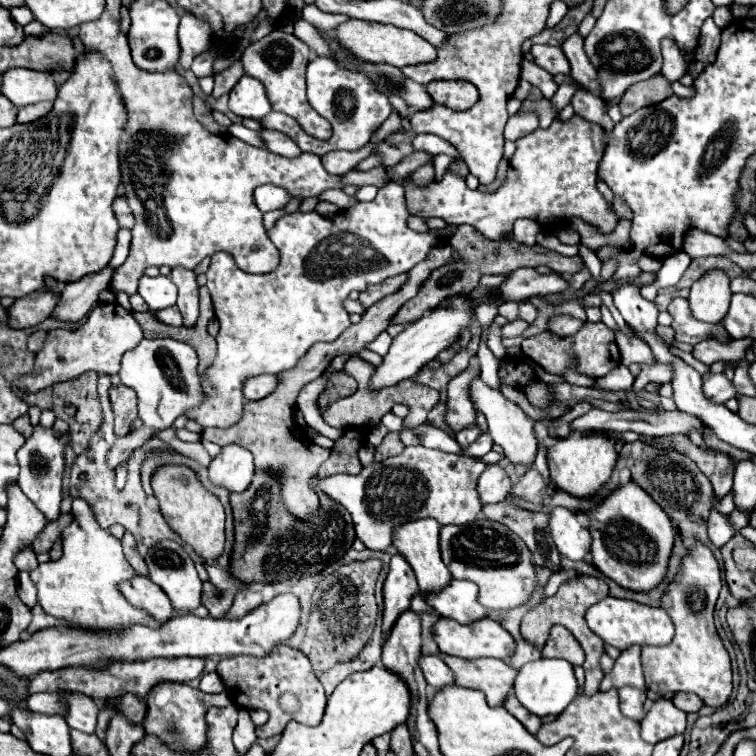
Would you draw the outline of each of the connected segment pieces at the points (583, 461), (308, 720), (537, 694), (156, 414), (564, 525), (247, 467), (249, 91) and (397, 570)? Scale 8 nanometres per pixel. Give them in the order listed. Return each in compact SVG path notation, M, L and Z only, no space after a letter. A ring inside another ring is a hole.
M570 430L566 438L558 438L554 446L548 448L548 468L550 478L556 488L576 496L576 498L590 498L612 474L616 464L616 438L604 432L578 432Z
M278 646L264 658L254 658L254 656L224 658L218 664L218 674L224 680L232 702L236 702L238 706L246 710L260 708L270 714L270 720L264 726L256 728L258 738L272 738L276 734L282 734L282 730L286 728L290 720L296 720L308 726L316 726L322 722L324 708L326 708L326 694L312 666L308 664L308 658L300 650L294 650L290 646ZM284 692L292 692L300 702L300 708L292 714L280 708L280 696Z
M540 658L536 662L528 662L526 666L520 668L520 672L518 672L516 680L514 680L514 694L520 700L520 704L528 712L532 712L532 714L536 714L540 718L544 718L548 714L558 716L560 712L564 712L564 708L576 696L576 690L578 690L578 684L576 684L574 672L572 672L572 664L568 664L566 660Z
M144 338L134 350L124 354L118 376L124 386L130 386L138 394L138 412L144 422L140 432L144 434L130 432L128 436L118 438L106 456L106 464L110 468L116 468L120 462L128 460L136 448L144 446L144 442L156 436L156 432L170 428L172 422L180 414L184 414L184 410L200 404L202 400L200 380L198 380L198 356L196 350L186 342L178 342L172 338L162 338L162 340Z
M552 508L548 518L550 534L562 556L570 560L586 560L590 552L590 532L582 526L574 512L566 508Z
M240 446L222 448L222 452L210 462L208 476L214 486L226 488L228 492L244 492L254 476L252 454Z
M246 74L232 88L228 106L236 116L254 118L254 120L260 120L262 116L266 116L272 110L264 84L258 78L252 78Z
M392 556L390 572L384 582L384 620L382 620L382 636L388 638L392 626L398 616L410 610L410 600L418 592L418 584L410 564L400 556Z

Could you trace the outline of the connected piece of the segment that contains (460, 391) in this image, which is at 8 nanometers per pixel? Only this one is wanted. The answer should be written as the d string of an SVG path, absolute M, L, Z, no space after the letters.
M474 356L470 360L470 366L454 376L450 382L448 382L448 398L446 398L446 414L444 414L444 422L452 428L452 430L460 430L460 428L466 428L468 424L474 424L476 420L476 410L472 408L470 400L468 400L468 376L472 376L472 372L478 372L480 366L478 366L478 358Z

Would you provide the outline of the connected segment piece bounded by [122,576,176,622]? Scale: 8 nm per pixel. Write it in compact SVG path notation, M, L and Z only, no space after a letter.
M136 576L130 582L122 584L122 592L126 594L126 600L138 608L148 610L158 622L168 622L176 616L176 610L172 608L168 596L160 586L156 586L150 578Z

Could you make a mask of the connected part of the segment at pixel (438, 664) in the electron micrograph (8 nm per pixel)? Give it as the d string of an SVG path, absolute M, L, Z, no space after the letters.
M420 656L418 660L426 682L432 688L444 688L448 684L454 684L452 680L452 670L444 664L444 660L440 656Z

